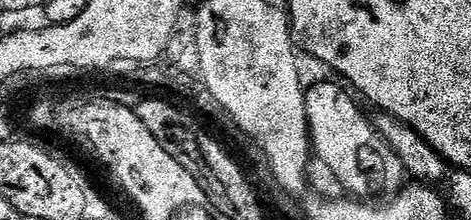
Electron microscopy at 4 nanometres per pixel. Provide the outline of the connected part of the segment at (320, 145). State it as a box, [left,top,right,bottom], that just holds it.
[306,80,407,200]

